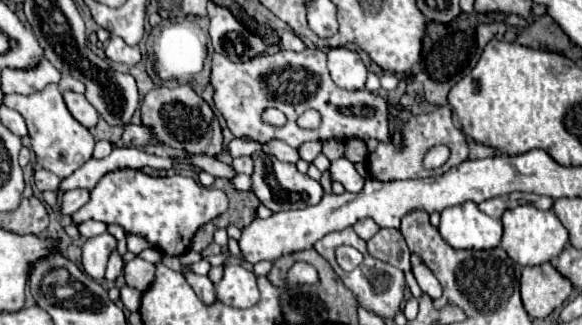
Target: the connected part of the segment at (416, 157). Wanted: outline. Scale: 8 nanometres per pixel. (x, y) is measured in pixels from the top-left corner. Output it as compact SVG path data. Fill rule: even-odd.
M437 107L431 113L423 113L423 115L411 115L409 119L403 121L401 125L401 145L397 147L391 139L385 143L379 143L377 149L373 153L369 153L369 173L373 179L377 181L397 181L397 179L421 179L421 177L437 177L441 173L447 173L451 167L459 165L461 161L465 161L469 155L469 145L465 141L465 135L459 127L455 127L453 121L453 113L449 107ZM435 145L447 145L451 149L451 157L447 159L447 163L439 169L425 169L421 165L423 155L427 153L427 149L435 147Z

